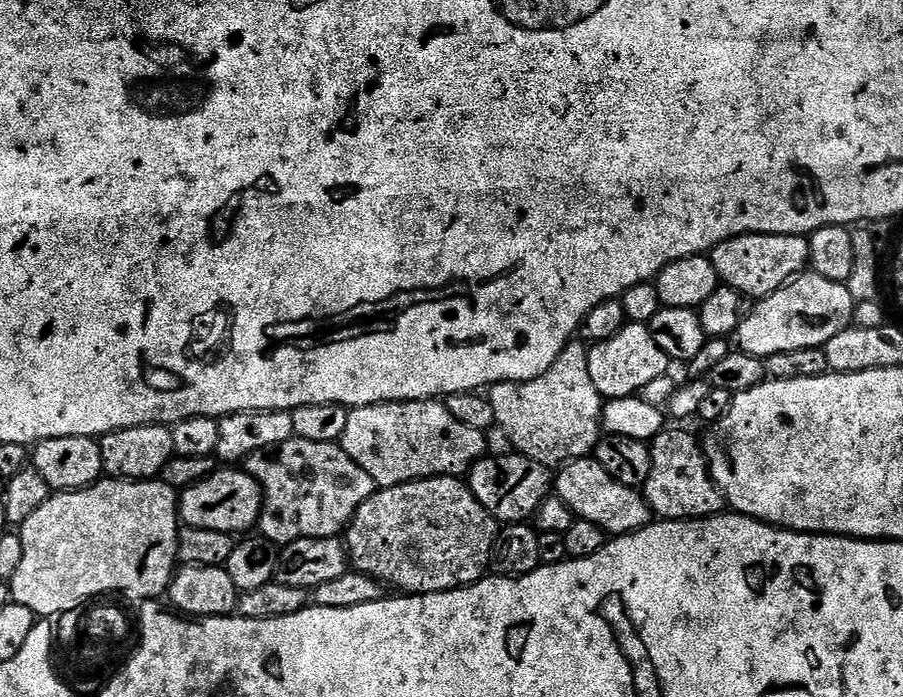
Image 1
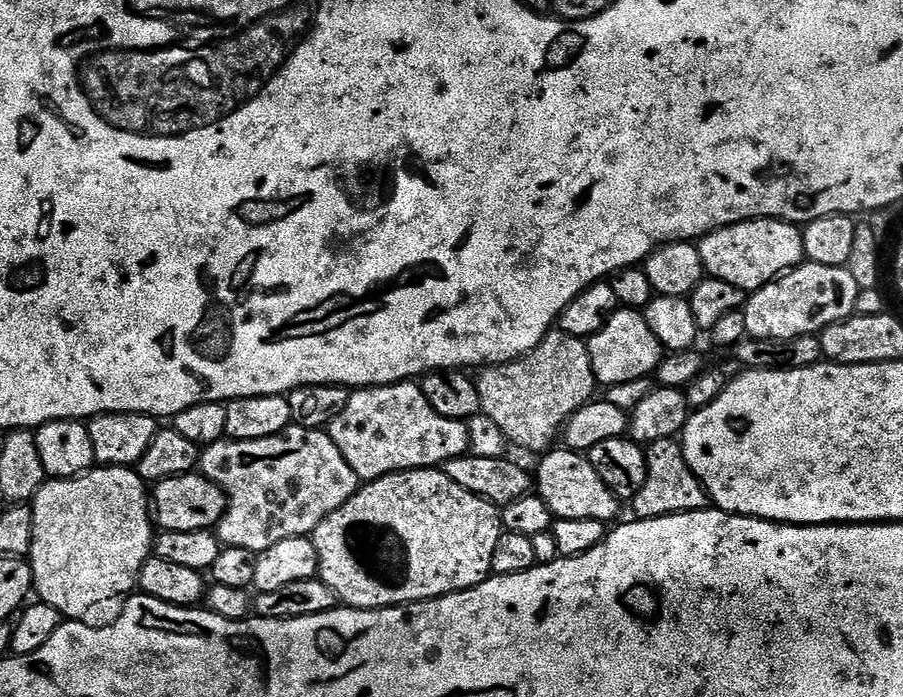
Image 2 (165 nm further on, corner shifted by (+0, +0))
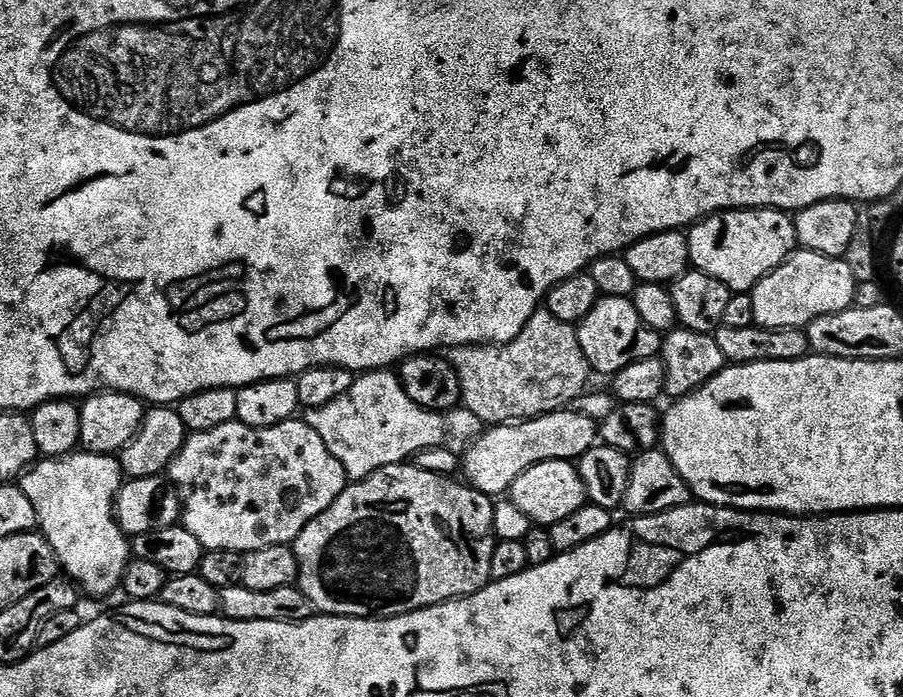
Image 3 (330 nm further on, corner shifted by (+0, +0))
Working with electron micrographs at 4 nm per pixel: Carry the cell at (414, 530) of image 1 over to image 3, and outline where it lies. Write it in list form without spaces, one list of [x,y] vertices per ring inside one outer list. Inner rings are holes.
[[[405,462],[402,464],[395,464],[394,466],[386,466],[382,470],[378,470],[372,476],[367,476],[365,480],[357,480],[349,483],[348,487],[344,489],[344,493],[341,494],[329,508],[322,510],[322,514],[318,514],[318,518],[311,520],[302,530],[302,534],[298,534],[298,538],[294,541],[296,557],[298,558],[298,570],[300,571],[298,586],[302,590],[302,594],[306,594],[306,598],[310,598],[313,609],[315,609],[317,613],[326,616],[353,616],[354,618],[362,618],[363,620],[371,620],[373,618],[377,620],[389,620],[390,618],[401,616],[407,612],[417,612],[418,610],[429,608],[435,604],[445,604],[447,600],[458,600],[461,596],[473,596],[478,590],[485,588],[492,580],[492,575],[490,574],[490,554],[494,554],[494,546],[497,542],[496,531],[494,530],[494,500],[493,497],[488,496],[485,492],[480,492],[478,489],[473,488],[464,482],[459,484],[456,480],[458,479],[453,478],[452,476],[432,473],[430,470],[417,468],[415,463]]]

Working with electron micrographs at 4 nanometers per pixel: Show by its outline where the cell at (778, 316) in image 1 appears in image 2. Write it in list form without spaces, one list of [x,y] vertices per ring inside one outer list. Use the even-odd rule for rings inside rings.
[[[811,262],[799,264],[747,297],[742,311],[748,336],[754,340],[815,336],[855,313],[860,290],[847,266],[818,266]]]

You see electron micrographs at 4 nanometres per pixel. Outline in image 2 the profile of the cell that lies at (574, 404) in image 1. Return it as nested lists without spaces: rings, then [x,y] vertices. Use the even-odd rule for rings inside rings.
[[[553,330],[525,356],[509,364],[485,367],[476,380],[476,389],[481,413],[489,416],[502,434],[506,434],[509,445],[516,447],[517,444],[528,452],[544,454],[557,443],[568,419],[597,395],[598,385],[594,366],[590,366],[587,343]]]

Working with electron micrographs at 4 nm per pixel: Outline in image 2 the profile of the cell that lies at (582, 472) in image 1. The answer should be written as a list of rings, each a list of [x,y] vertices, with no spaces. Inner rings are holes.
[[[560,446],[541,455],[539,460],[540,465],[536,472],[534,470],[534,492],[542,502],[546,502],[546,506],[550,506],[555,519],[594,518],[605,522],[617,519],[615,516],[622,508],[621,501],[616,499],[615,494],[602,482],[602,478],[598,478],[598,472],[594,470],[594,466],[590,466],[587,455]]]

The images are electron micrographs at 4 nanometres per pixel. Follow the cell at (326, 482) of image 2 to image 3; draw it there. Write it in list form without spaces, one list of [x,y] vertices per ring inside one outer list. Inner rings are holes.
[[[293,418],[278,426],[251,428],[239,422],[218,430],[193,432],[169,466],[171,487],[180,493],[182,524],[209,552],[230,550],[247,554],[279,544],[291,545],[302,530],[344,493],[350,481],[342,462],[326,450],[326,442],[314,434],[307,422]]]

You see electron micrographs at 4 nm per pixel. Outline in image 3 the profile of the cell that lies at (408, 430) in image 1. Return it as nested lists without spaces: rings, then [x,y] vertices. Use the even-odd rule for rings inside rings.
[[[373,370],[357,375],[342,398],[327,406],[309,408],[306,422],[326,442],[326,450],[342,462],[349,481],[365,480],[386,466],[411,461],[420,452],[444,443],[444,418],[414,402],[392,370]]]

